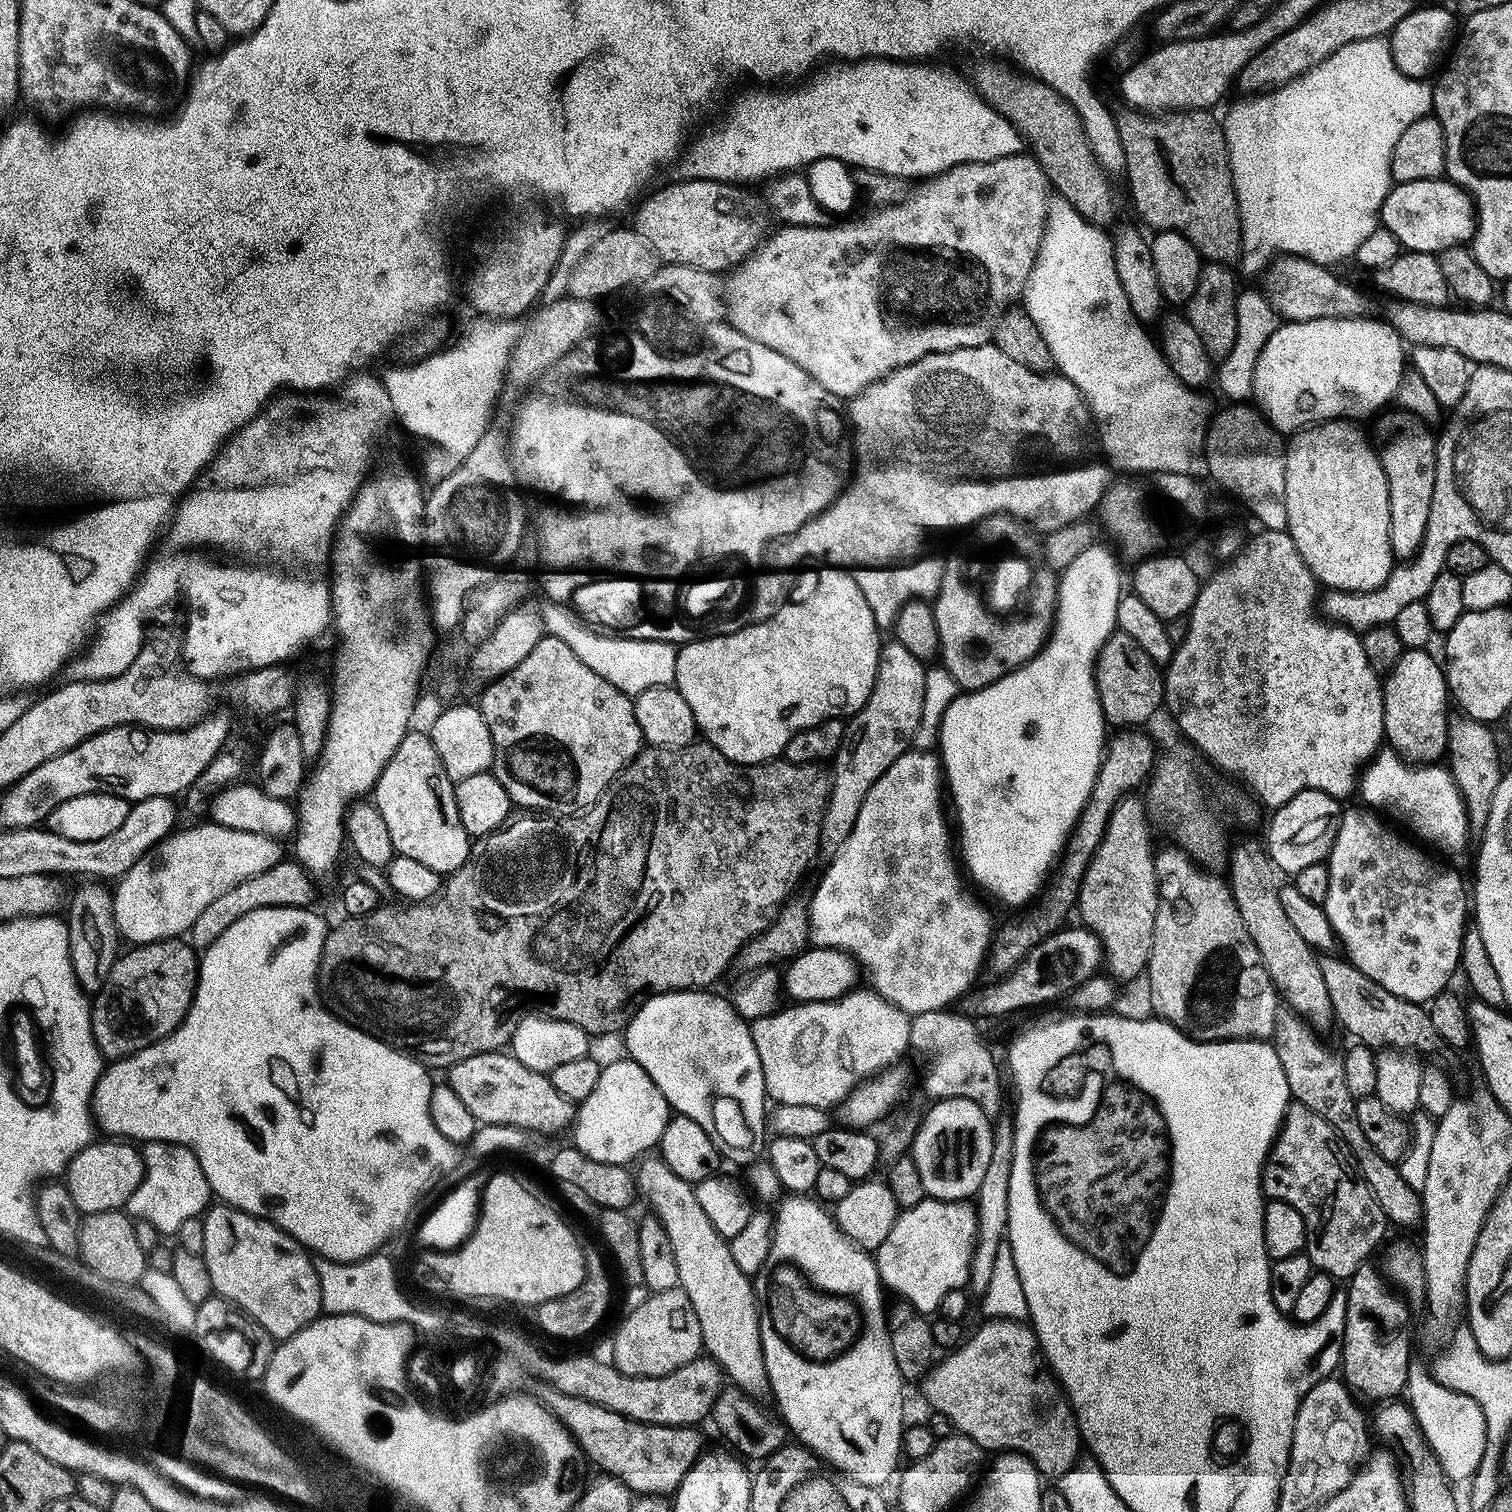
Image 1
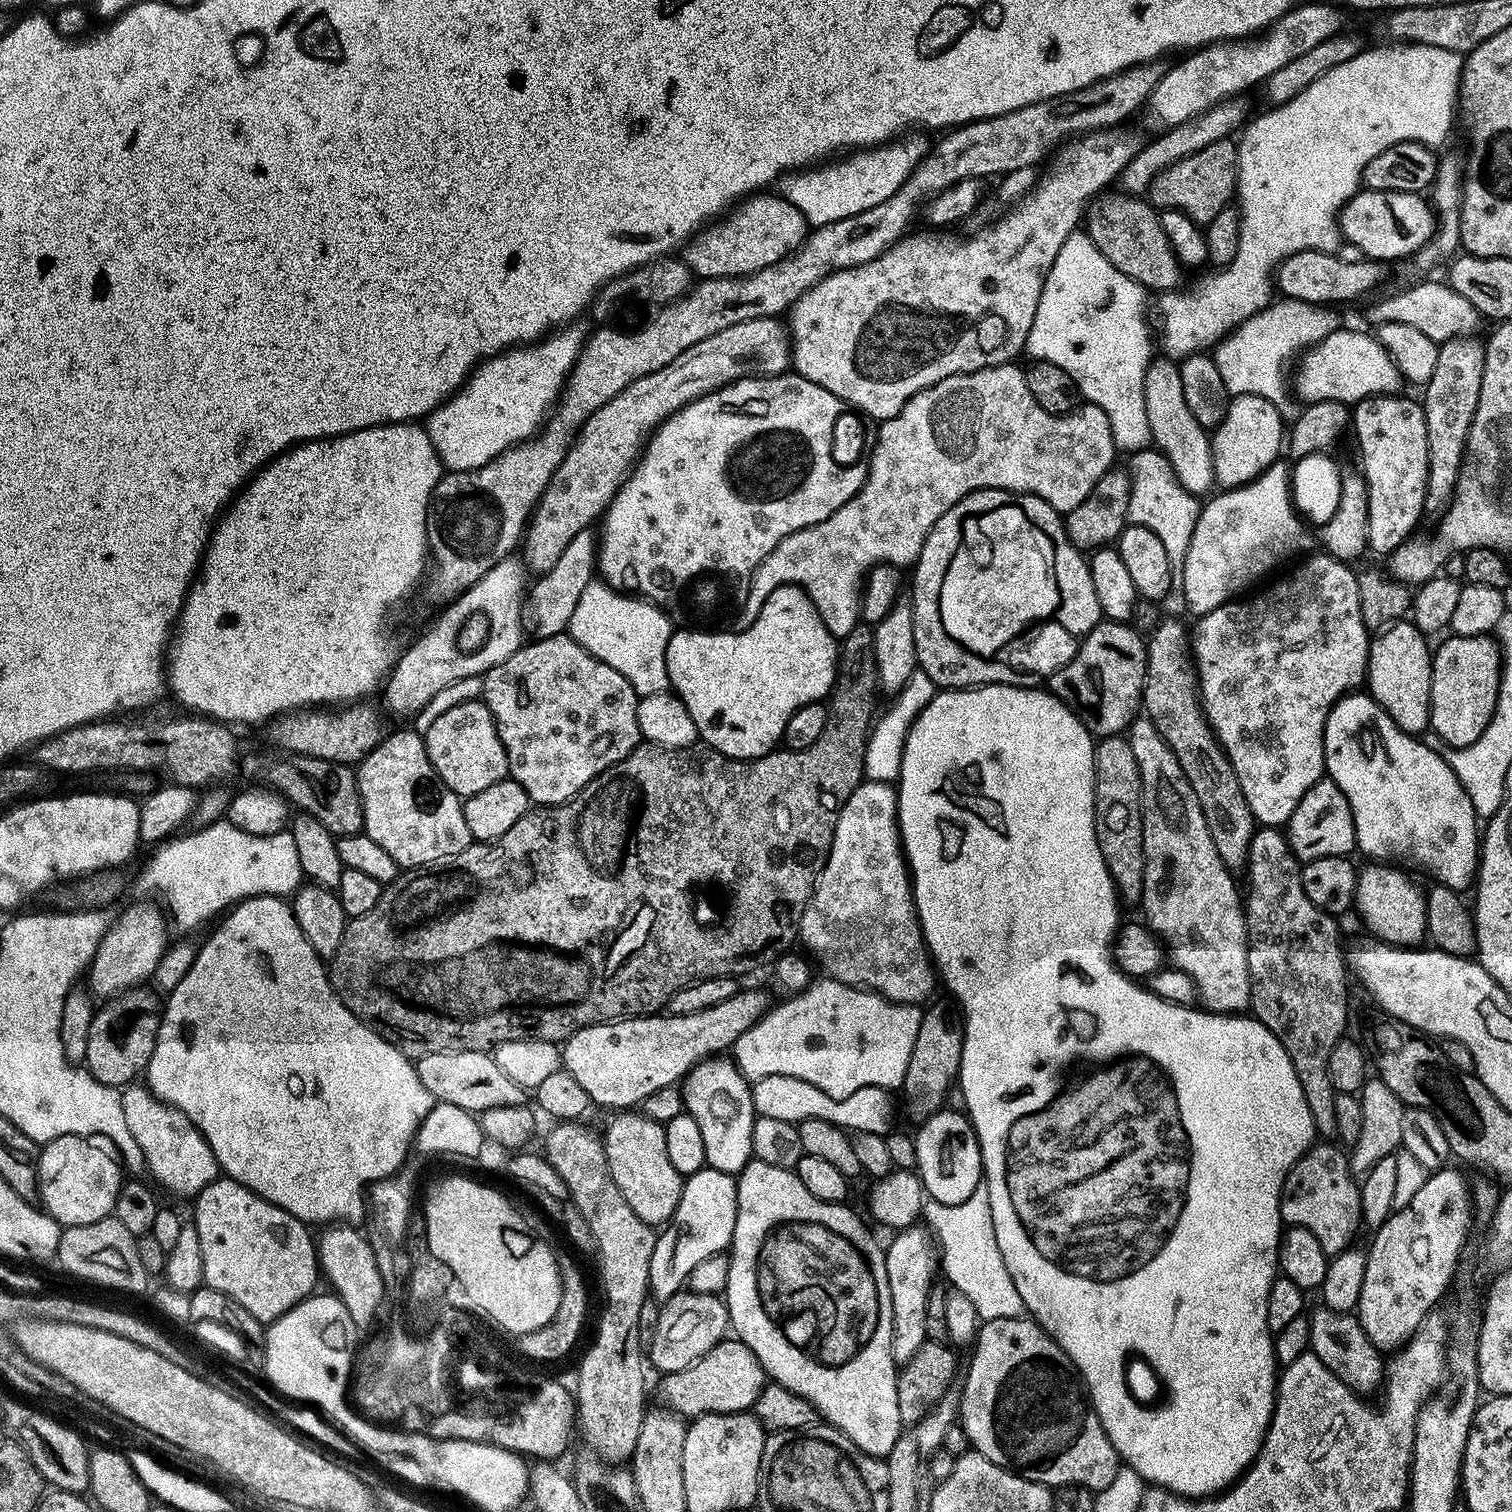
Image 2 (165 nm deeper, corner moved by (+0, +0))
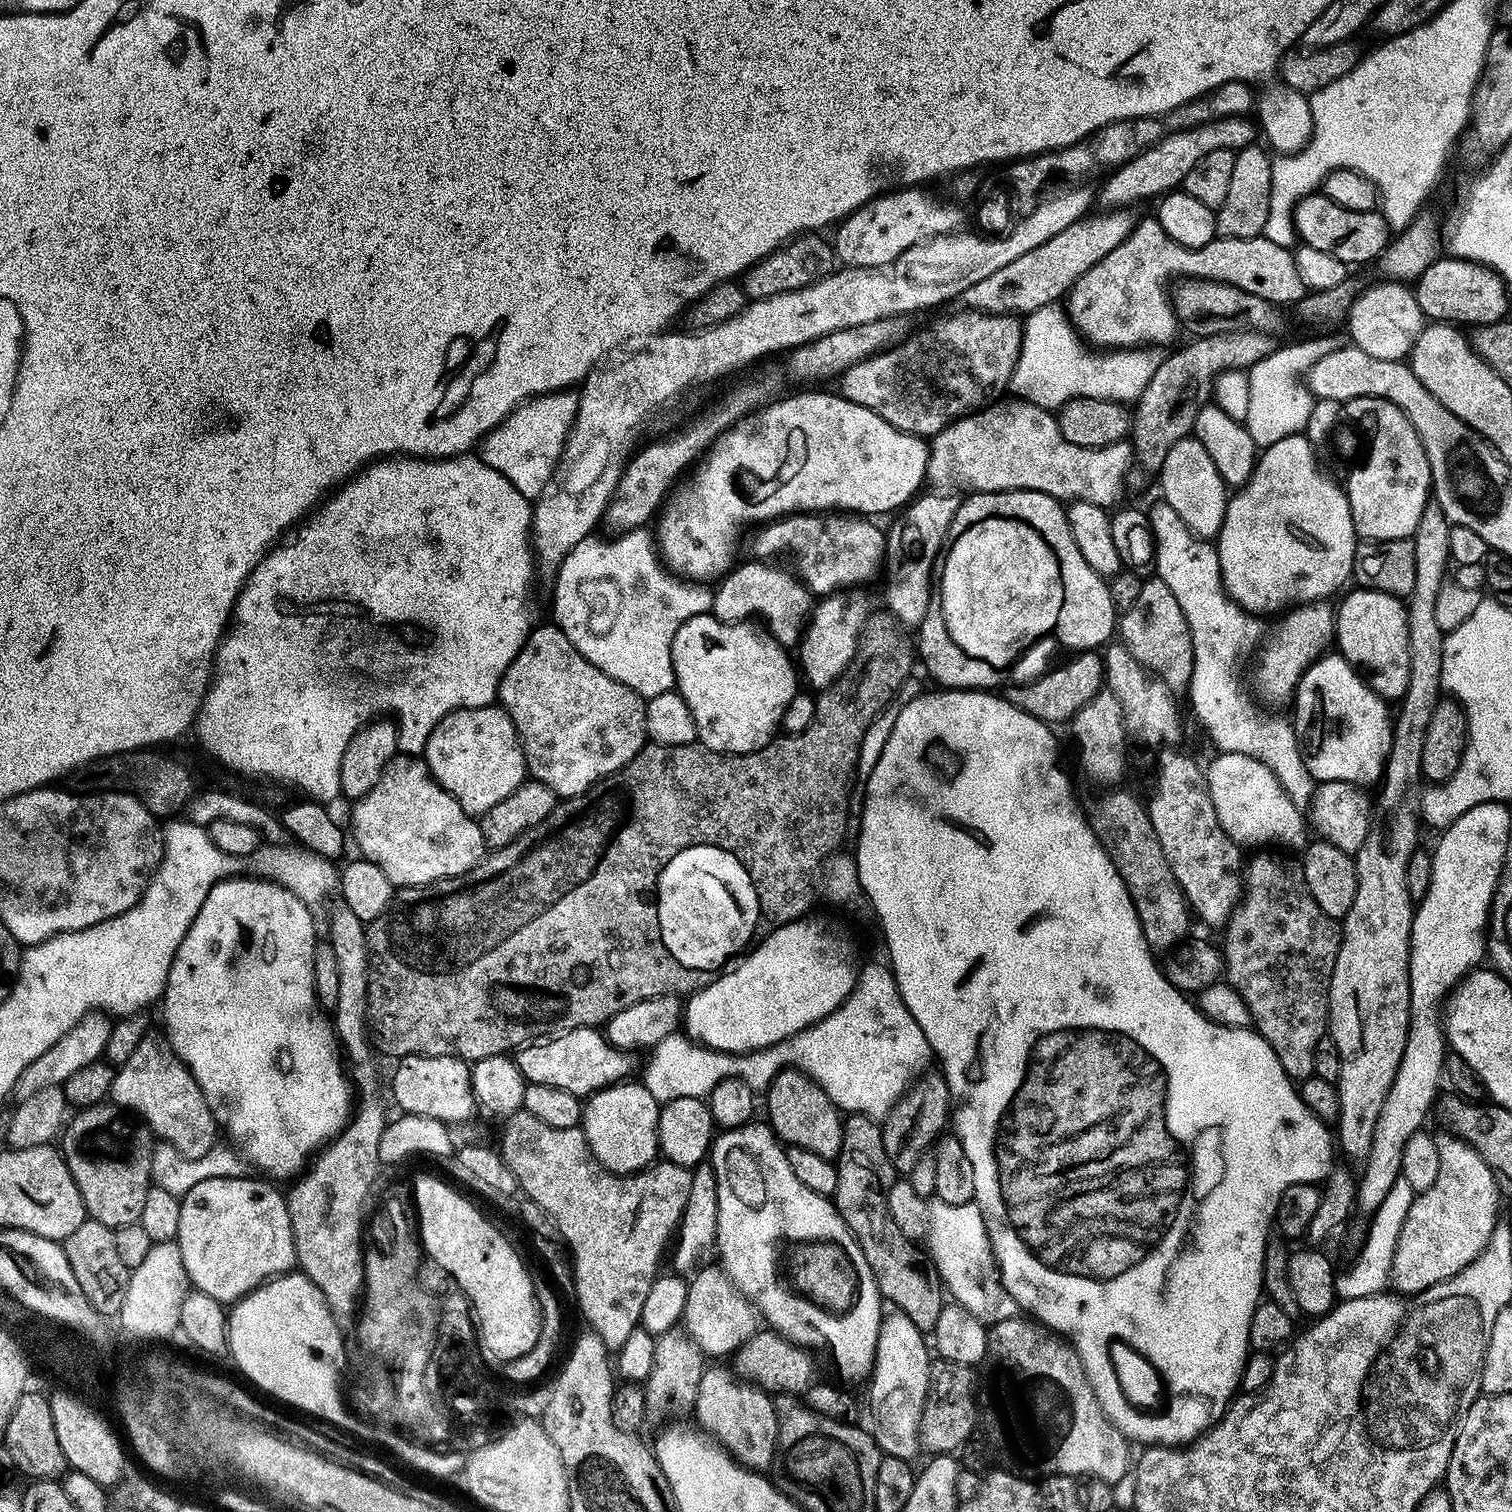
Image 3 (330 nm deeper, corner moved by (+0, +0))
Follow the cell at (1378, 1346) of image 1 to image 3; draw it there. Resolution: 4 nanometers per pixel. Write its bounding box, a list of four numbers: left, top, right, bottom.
[1391,1130,1502,1294]

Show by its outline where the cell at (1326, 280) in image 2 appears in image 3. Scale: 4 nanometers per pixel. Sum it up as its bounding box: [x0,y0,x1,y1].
[1066,218,1306,350]

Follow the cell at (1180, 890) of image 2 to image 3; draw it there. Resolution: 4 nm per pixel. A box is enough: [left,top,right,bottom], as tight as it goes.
[1102,642,1180,746]

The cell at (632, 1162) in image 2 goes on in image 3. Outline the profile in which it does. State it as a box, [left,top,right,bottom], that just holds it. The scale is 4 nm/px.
[582,1082,662,1172]

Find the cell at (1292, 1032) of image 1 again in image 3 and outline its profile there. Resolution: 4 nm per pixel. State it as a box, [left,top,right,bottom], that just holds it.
[1223,850,1341,1082]

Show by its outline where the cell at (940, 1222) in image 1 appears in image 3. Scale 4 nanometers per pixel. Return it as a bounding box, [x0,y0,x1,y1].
[868,1310,933,1462]

